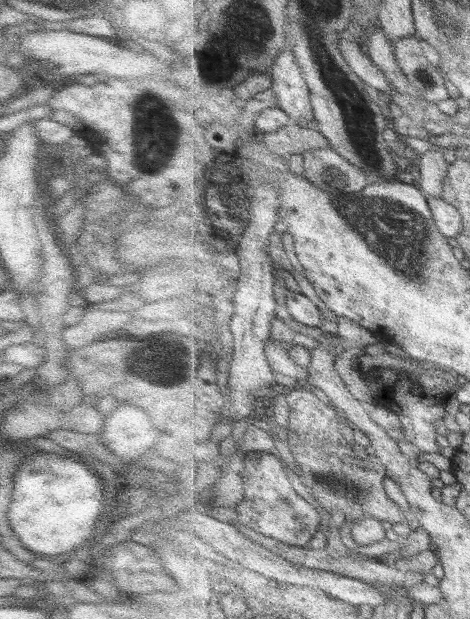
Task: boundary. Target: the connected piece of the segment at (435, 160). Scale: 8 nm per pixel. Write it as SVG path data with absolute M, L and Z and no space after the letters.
M429 150L420 156L421 189L427 195L444 198L444 179L450 171L444 150Z

